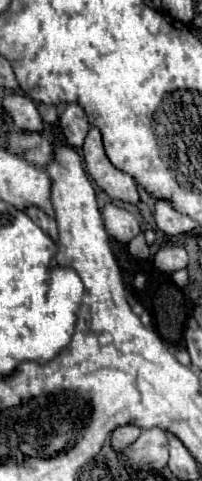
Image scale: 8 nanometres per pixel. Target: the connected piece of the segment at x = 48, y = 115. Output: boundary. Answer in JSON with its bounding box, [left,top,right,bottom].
[38,104,58,124]

